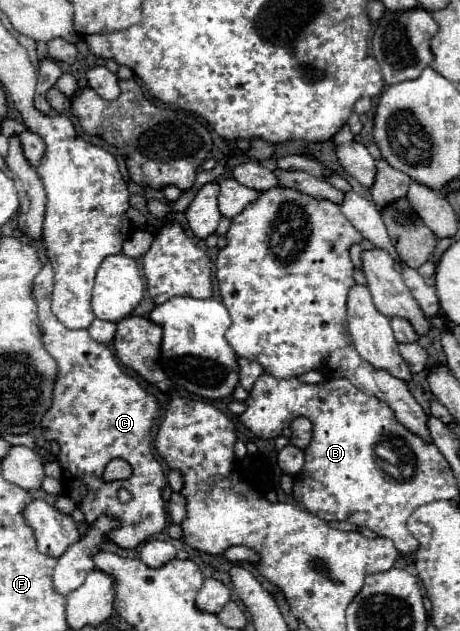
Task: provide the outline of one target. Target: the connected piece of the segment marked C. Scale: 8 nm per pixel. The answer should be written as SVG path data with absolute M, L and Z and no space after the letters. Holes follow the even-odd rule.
M46 263L34 279L32 293L38 305L42 343L58 361L58 379L54 385L54 403L42 419L42 435L46 441L58 441L64 491L70 499L74 499L78 509L84 511L86 523L96 521L96 517L104 513L120 517L124 525L114 529L108 537L118 547L136 549L148 537L158 535L168 521L166 501L162 497L166 477L152 447L152 427L158 417L158 399L142 389L142 385L124 371L110 347L94 341L88 329L72 331L58 321L50 309L52 287L54 271L52 265ZM116 457L130 463L132 477L126 481L106 483L102 479L104 467ZM122 487L132 493L128 503L118 499L118 489Z

